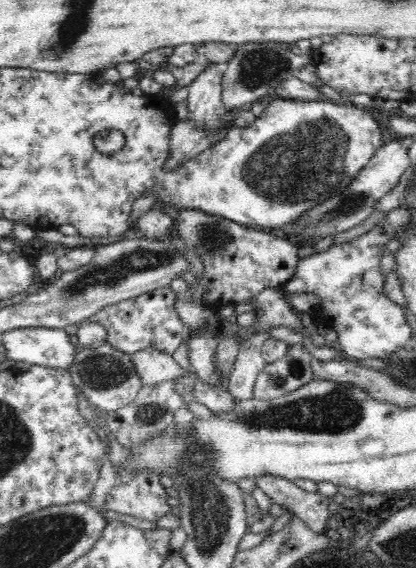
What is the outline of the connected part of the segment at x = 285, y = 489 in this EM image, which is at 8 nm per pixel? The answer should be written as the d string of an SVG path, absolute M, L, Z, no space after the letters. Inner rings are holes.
M265 475L255 480L257 487L270 498L271 503L280 504L283 509L294 513L316 533L324 533L329 518L328 505L333 499L318 492L308 493L294 482L274 475Z

